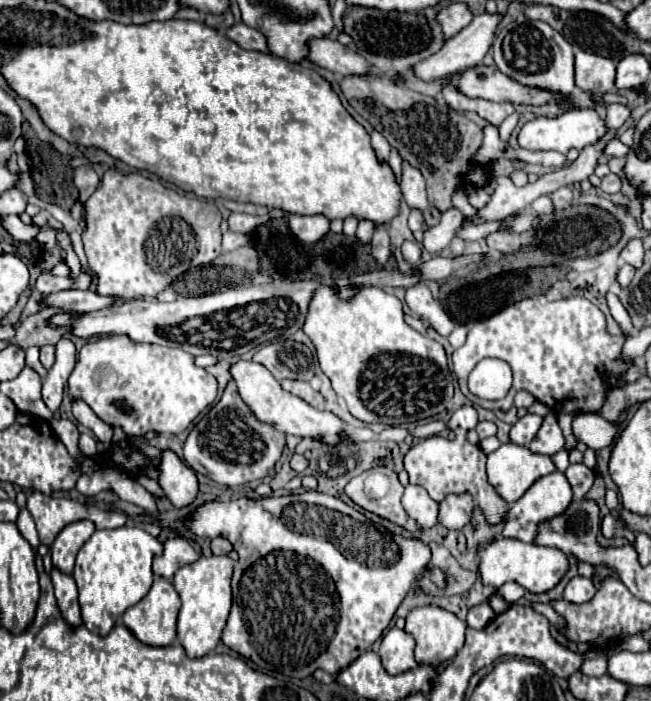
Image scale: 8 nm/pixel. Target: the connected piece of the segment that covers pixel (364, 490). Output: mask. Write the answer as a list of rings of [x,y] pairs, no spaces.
[[[376,466],[360,476],[352,478],[344,492],[364,510],[374,512],[382,518],[392,520],[394,524],[406,528],[408,532],[416,532],[418,524],[406,514],[400,504],[404,486],[398,480],[398,474],[386,466]]]

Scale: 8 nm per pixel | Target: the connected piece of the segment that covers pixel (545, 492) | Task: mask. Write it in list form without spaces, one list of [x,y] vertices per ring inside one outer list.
[[[550,472],[542,478],[538,478],[528,490],[526,494],[512,504],[512,516],[508,516],[504,529],[501,533],[502,538],[516,538],[522,542],[532,542],[536,536],[536,528],[540,522],[550,520],[552,516],[558,516],[560,512],[564,512],[564,508],[570,504],[572,500],[572,490],[570,484],[566,480],[566,476],[562,472]]]

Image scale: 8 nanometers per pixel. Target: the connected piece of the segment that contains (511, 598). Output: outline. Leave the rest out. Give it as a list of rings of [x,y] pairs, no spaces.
[[[506,582],[504,586],[500,586],[498,590],[496,590],[506,602],[518,602],[522,596],[524,596],[524,588],[520,588],[520,584],[516,584],[516,582]]]

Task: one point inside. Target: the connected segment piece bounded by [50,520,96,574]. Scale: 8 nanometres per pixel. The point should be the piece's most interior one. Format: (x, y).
(69, 541)

